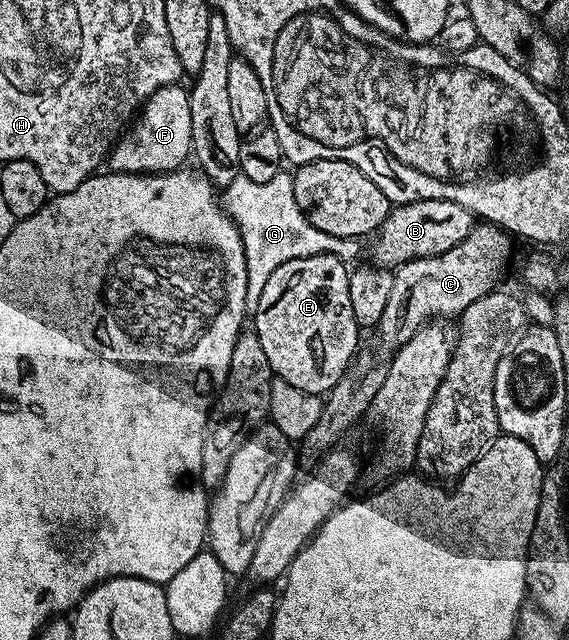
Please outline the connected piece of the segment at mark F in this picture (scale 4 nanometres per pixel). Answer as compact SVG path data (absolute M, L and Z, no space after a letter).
M175 83L160 87L146 100L136 120L114 143L108 158L109 168L113 172L171 173L187 164L192 153L192 111L190 94L180 86Z

